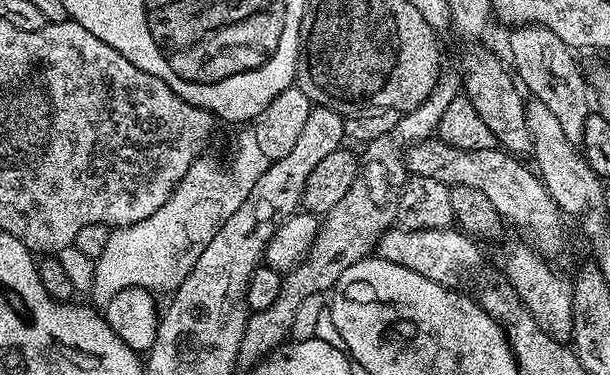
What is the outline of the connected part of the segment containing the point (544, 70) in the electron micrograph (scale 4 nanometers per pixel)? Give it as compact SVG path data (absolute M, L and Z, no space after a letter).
M522 25L515 33L516 46L512 49L512 61L516 64L519 84L527 92L529 89L535 100L546 103L554 119L558 119L566 139L570 139L572 145L579 146L584 140L584 128L590 112L590 89L586 77L580 74L577 54L545 25Z

